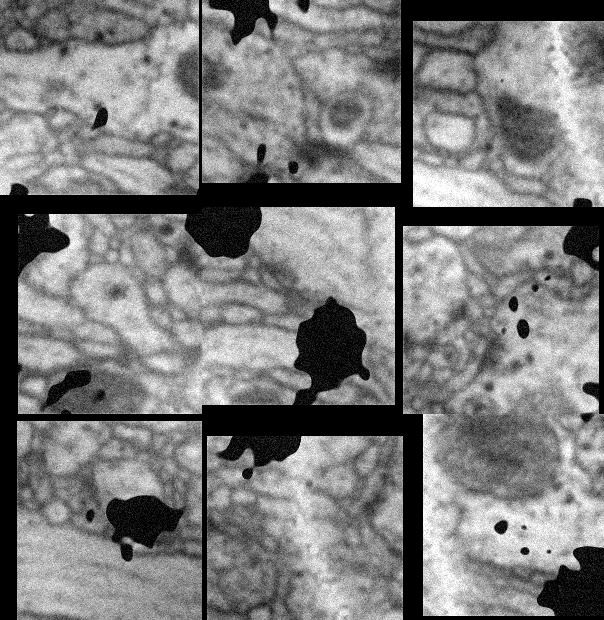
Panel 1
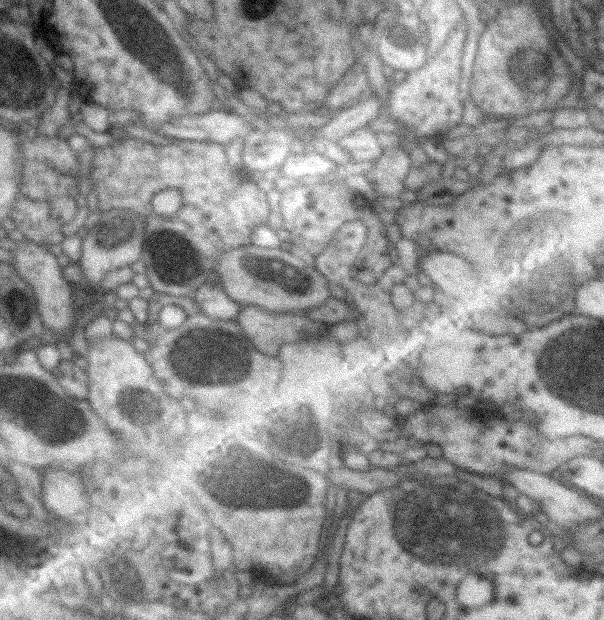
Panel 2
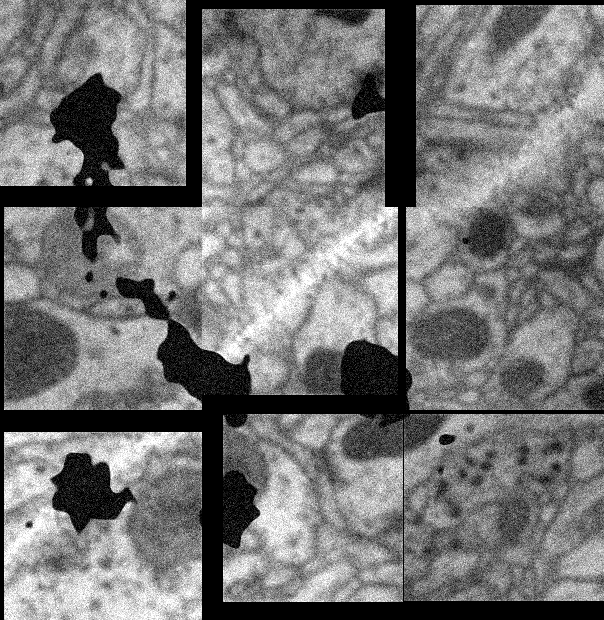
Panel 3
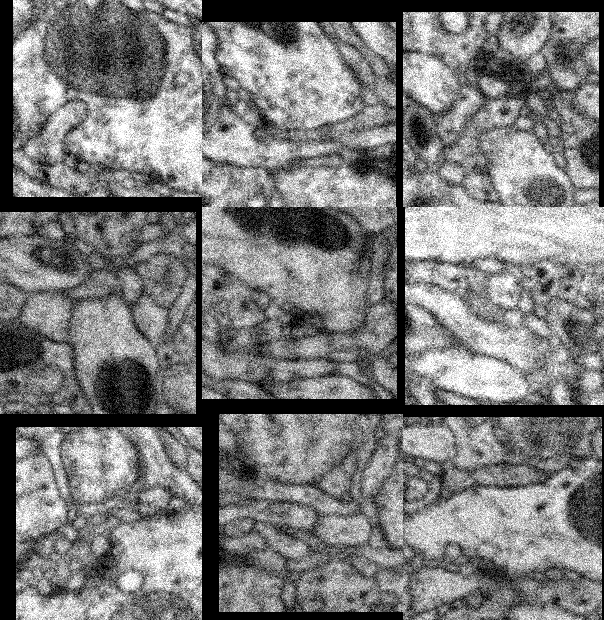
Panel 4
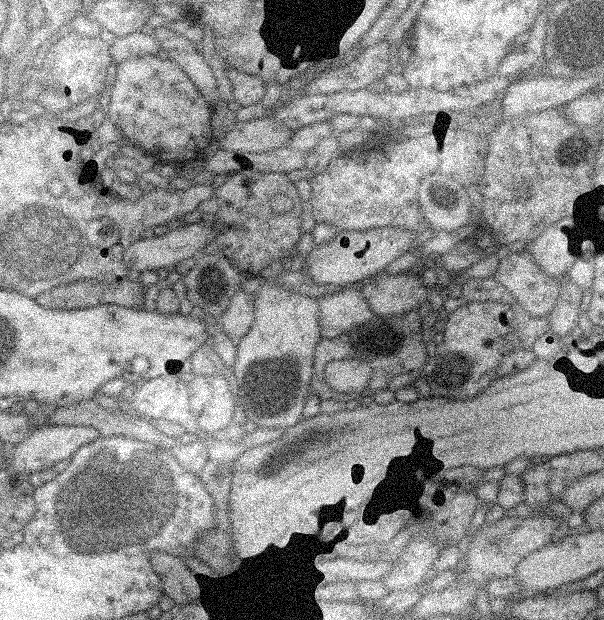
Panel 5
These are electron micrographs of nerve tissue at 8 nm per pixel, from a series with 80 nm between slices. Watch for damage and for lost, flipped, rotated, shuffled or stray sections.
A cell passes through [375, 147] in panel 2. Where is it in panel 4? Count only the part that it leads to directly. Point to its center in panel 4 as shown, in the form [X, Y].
[352, 531]

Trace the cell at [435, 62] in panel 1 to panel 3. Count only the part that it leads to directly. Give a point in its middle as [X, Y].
[390, 288]

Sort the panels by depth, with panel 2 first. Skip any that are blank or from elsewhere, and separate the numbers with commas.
2, 3, 4, 5, 1

